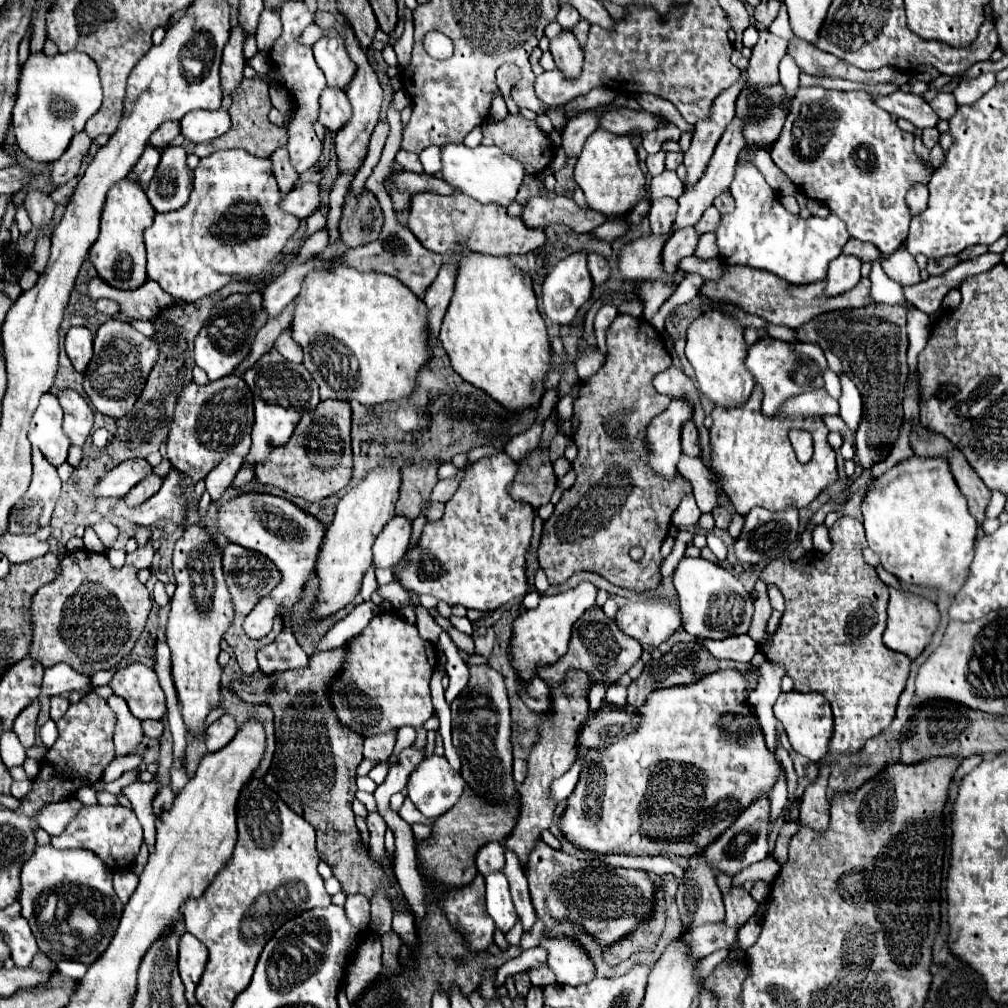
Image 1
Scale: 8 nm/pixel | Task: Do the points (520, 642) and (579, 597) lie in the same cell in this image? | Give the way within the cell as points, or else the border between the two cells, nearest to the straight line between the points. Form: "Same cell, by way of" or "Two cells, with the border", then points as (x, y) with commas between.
Same cell, by way of (567, 602)

